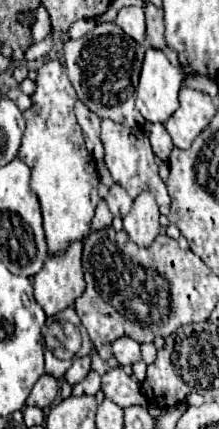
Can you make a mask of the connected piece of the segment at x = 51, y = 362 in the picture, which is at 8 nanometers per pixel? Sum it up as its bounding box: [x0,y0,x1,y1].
[45,350,71,379]

